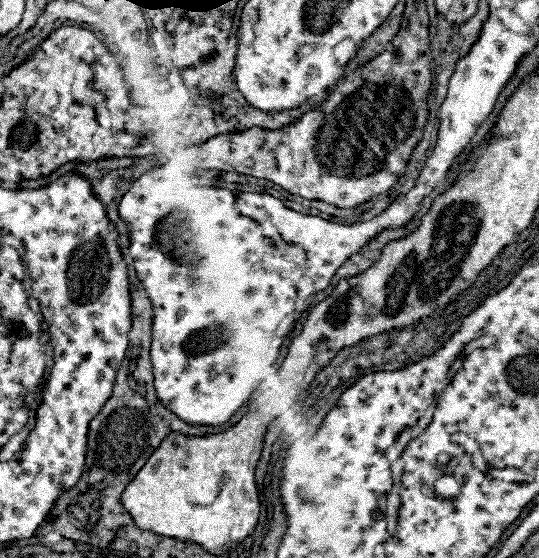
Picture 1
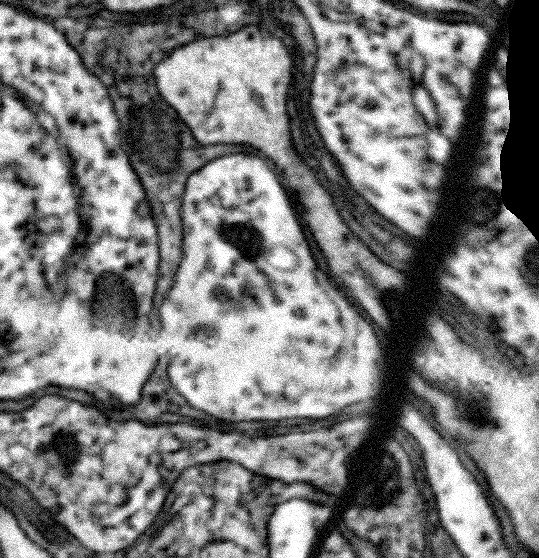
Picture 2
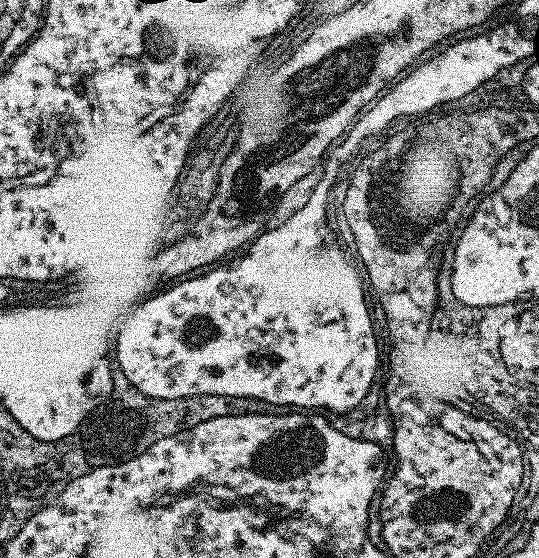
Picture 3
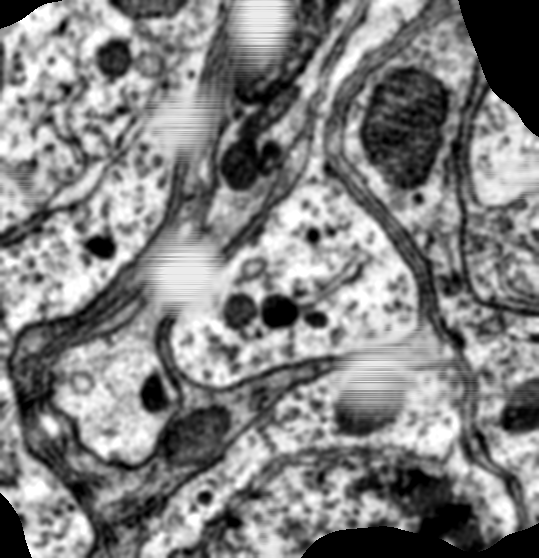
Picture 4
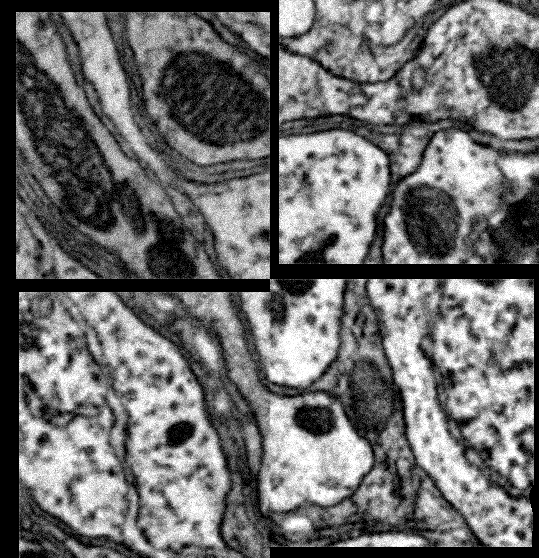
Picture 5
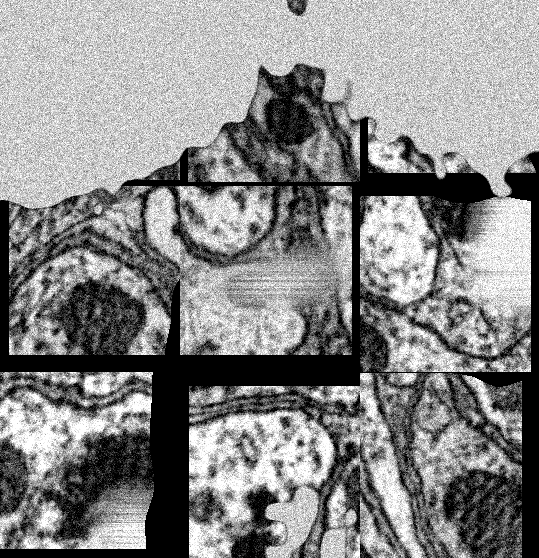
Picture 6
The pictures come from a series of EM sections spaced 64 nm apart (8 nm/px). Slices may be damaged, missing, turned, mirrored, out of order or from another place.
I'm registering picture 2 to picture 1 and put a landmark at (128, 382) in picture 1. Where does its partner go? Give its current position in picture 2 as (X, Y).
(154, 188)

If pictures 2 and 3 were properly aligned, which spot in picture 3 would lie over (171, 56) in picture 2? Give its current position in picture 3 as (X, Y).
(25, 431)

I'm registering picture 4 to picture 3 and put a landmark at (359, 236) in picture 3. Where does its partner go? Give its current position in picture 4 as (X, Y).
(364, 179)

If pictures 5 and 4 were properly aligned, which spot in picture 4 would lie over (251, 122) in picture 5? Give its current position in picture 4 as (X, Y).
(406, 175)

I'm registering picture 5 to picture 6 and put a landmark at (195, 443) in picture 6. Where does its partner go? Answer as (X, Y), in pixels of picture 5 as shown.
(252, 193)

